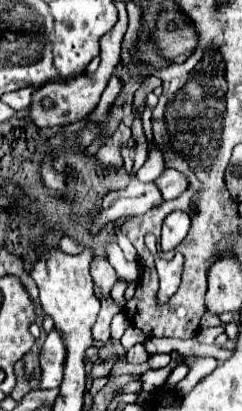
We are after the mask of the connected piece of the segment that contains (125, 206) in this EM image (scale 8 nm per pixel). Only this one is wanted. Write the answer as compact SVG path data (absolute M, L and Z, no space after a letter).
M122 148L121 155L124 160L124 168L131 178L129 186L119 192L111 192L105 196L101 204L101 216L91 224L91 234L97 234L103 224L115 222L117 218L123 216L141 216L149 212L151 208L161 206L165 200L161 196L161 190L153 182L141 182L135 172L133 172L132 151L128 148Z

